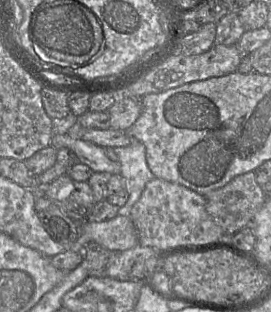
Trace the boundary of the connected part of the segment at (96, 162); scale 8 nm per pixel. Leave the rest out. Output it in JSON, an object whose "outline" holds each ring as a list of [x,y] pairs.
{"outline":[[[54,133],[50,145],[56,149],[69,148],[75,153],[79,162],[89,166],[94,172],[121,173],[120,162],[110,160],[104,147],[92,142],[74,138],[68,133]]]}

